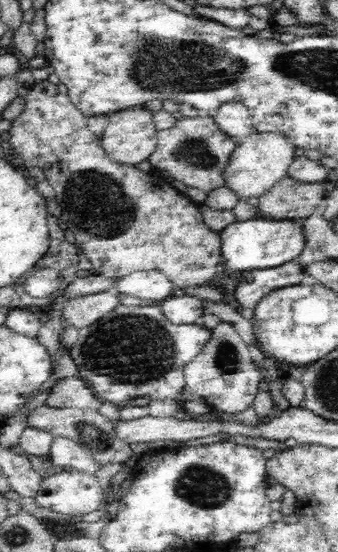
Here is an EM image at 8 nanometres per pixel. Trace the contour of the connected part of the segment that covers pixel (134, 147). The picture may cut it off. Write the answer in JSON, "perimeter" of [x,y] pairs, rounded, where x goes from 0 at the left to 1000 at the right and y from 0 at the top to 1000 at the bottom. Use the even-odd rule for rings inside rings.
{"perimeter":[[[405,190],[320,208],[322,225],[314,225],[311,236],[290,248],[290,255],[328,292],[402,303],[411,293],[441,286],[467,259],[467,236],[447,216],[447,207],[447,197],[426,190]]]}

